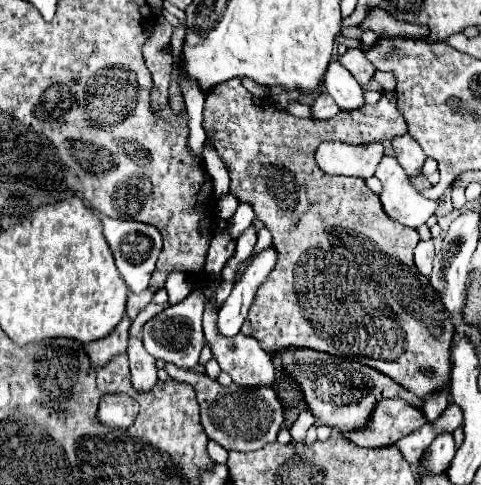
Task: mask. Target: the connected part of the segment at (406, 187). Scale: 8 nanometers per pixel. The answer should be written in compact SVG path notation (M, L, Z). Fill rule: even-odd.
M385 156L377 166L375 177L383 184L379 200L391 220L409 228L417 228L435 214L437 202L427 200L411 186L407 174L395 158Z

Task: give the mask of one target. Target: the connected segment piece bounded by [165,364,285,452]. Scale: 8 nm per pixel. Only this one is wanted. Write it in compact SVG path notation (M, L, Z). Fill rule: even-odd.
M165 364L165 372L179 382L187 382L197 392L197 402L201 406L201 424L211 440L221 444L225 450L251 452L261 446L273 442L277 438L279 428L283 426L283 406L277 400L271 386L239 386L231 382L229 386L221 386L217 380L211 380L201 372L187 372L173 364Z

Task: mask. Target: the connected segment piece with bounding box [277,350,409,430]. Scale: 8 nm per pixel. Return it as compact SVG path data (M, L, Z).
M283 350L277 356L281 360L281 368L285 368L287 374L291 374L299 382L303 394L307 396L309 410L315 414L315 418L321 424L335 426L337 430L363 426L369 420L369 410L373 408L373 402L377 402L377 398L397 398L403 394L403 398L409 396L401 386L397 386L397 382L377 374L373 368L363 366L355 360L337 358L315 350Z

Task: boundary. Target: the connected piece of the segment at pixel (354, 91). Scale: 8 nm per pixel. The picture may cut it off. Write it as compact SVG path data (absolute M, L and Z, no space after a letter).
M331 60L323 78L325 90L335 98L341 110L353 110L357 106L363 106L363 88L359 82L341 66L337 60Z

